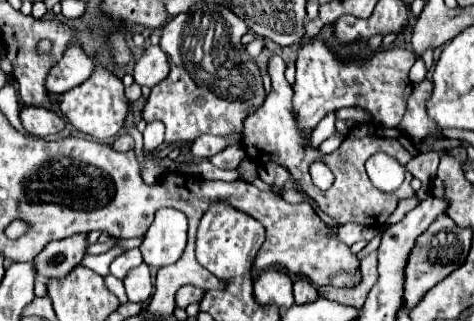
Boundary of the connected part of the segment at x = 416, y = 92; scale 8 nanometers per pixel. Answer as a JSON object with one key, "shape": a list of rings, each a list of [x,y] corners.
{"shape":[[[427,78],[413,86],[413,92],[411,92],[411,96],[407,100],[405,116],[403,116],[401,124],[399,124],[399,130],[403,130],[405,136],[409,136],[409,138],[413,138],[417,142],[421,138],[425,138],[425,136],[429,136],[429,134],[439,132],[435,122],[429,120],[427,114],[425,114],[425,98],[431,94],[431,88],[433,88],[433,84]]]}

